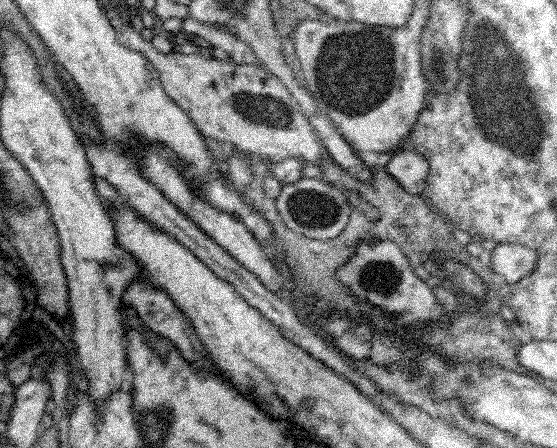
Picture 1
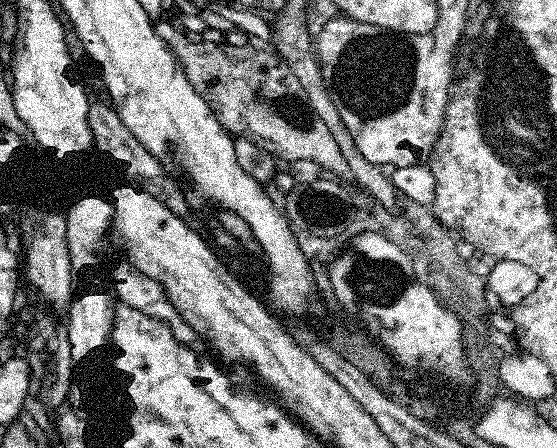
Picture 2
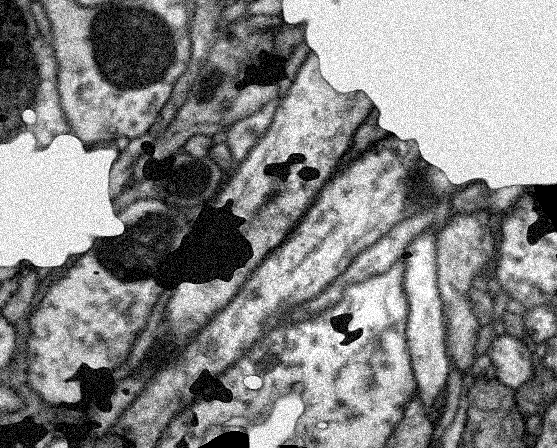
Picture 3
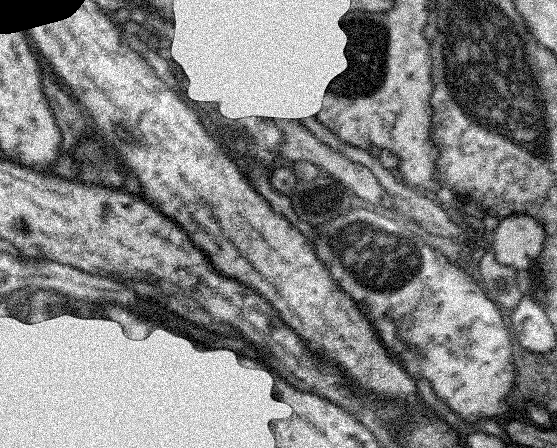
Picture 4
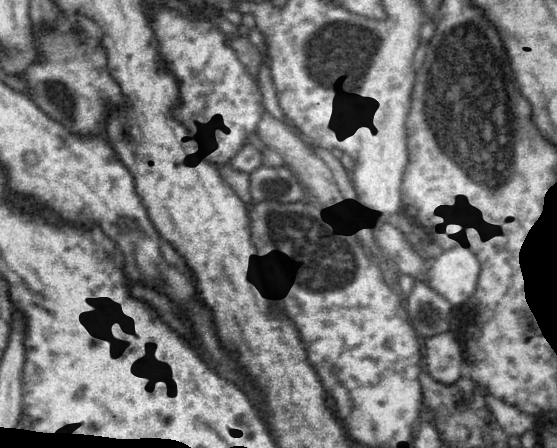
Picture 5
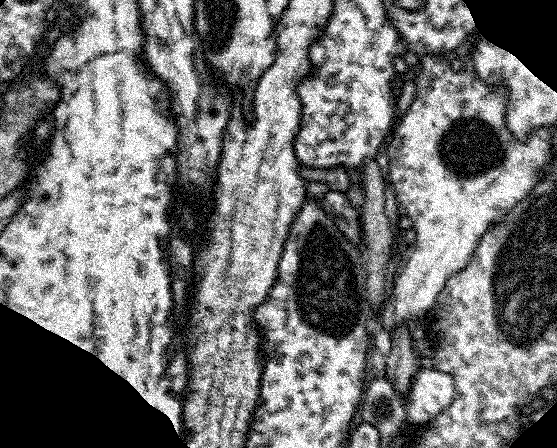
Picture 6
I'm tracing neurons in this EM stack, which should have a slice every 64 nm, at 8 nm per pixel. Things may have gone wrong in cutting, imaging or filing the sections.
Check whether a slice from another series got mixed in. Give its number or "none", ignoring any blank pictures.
none

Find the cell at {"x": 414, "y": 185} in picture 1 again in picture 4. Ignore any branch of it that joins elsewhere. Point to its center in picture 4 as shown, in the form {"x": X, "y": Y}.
{"x": 390, "y": 160}

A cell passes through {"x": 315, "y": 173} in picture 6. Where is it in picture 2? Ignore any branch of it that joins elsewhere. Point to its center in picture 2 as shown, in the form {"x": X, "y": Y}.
{"x": 284, "y": 182}

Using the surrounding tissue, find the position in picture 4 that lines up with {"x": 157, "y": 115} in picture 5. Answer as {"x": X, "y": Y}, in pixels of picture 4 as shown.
{"x": 189, "y": 160}

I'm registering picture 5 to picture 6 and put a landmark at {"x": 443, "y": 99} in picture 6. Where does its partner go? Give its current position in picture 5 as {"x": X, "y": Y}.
{"x": 288, "y": 30}

